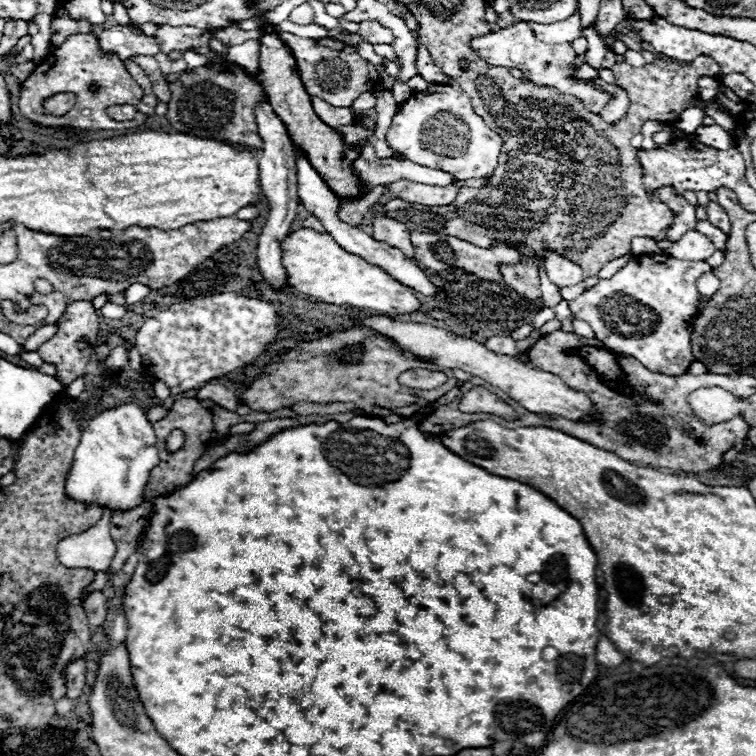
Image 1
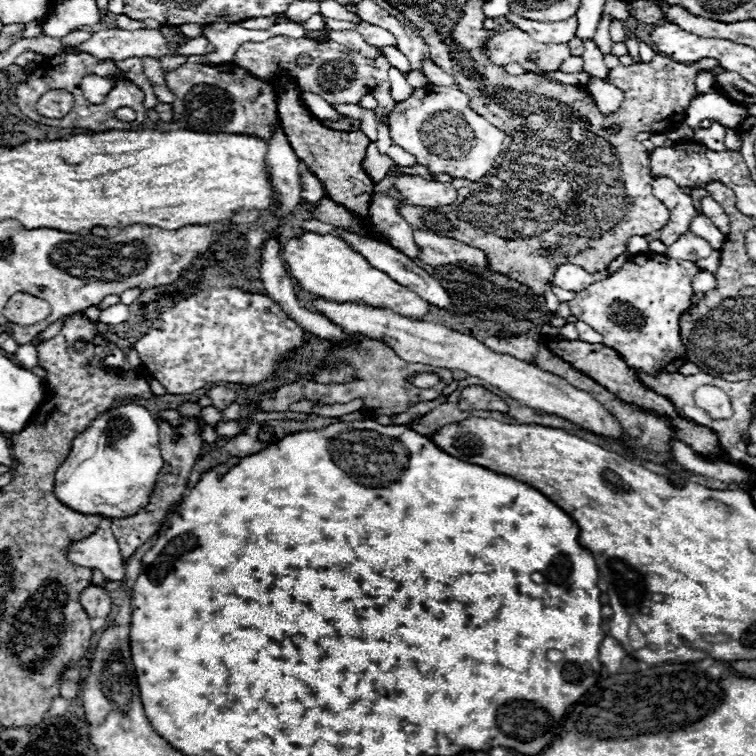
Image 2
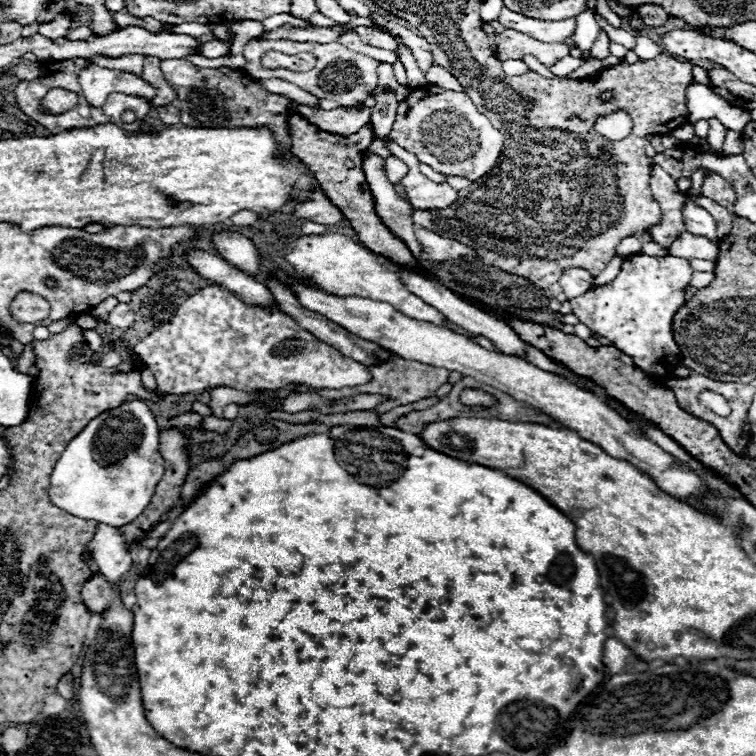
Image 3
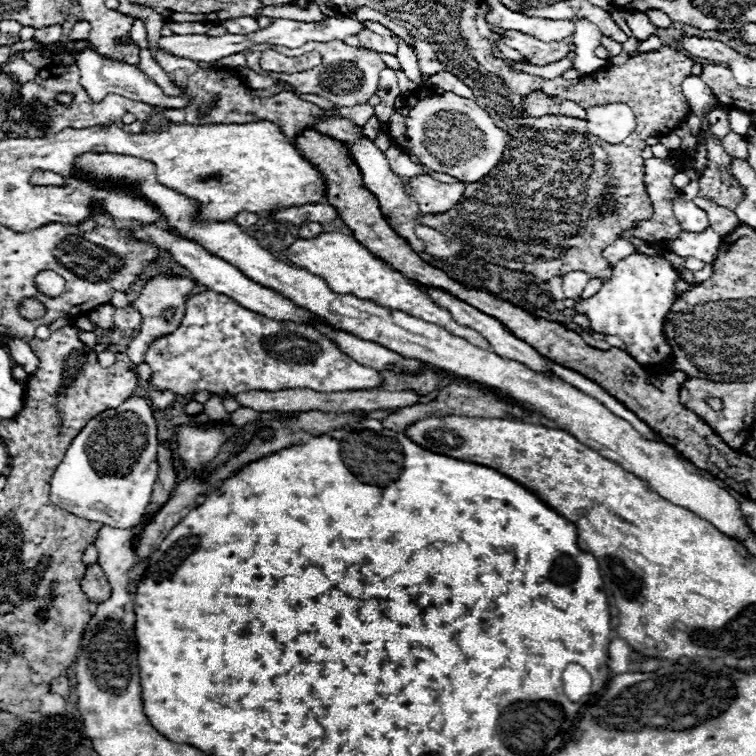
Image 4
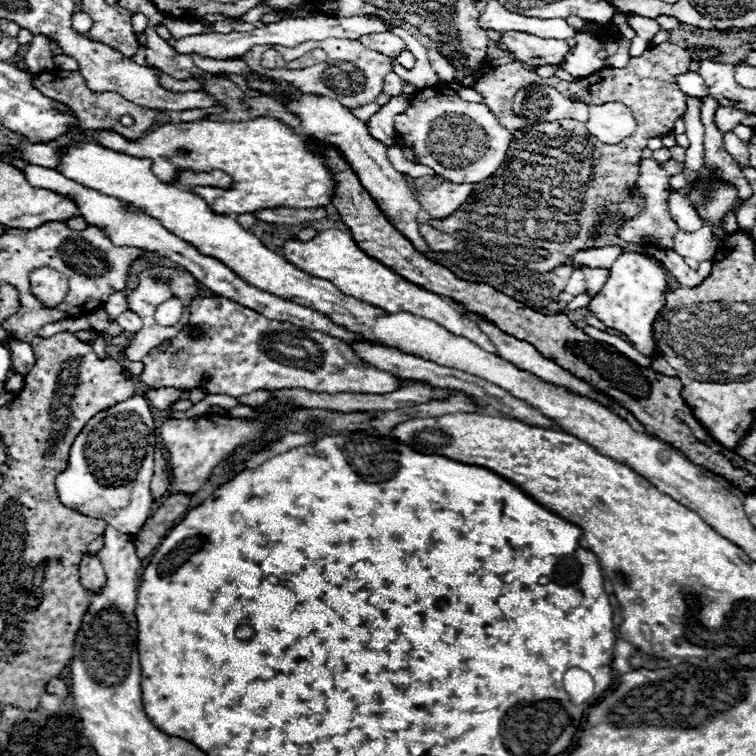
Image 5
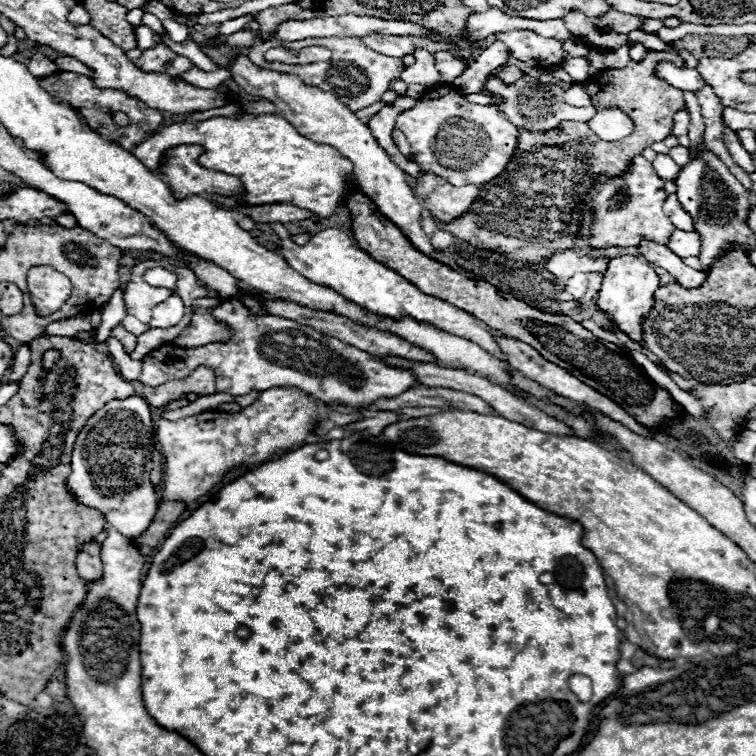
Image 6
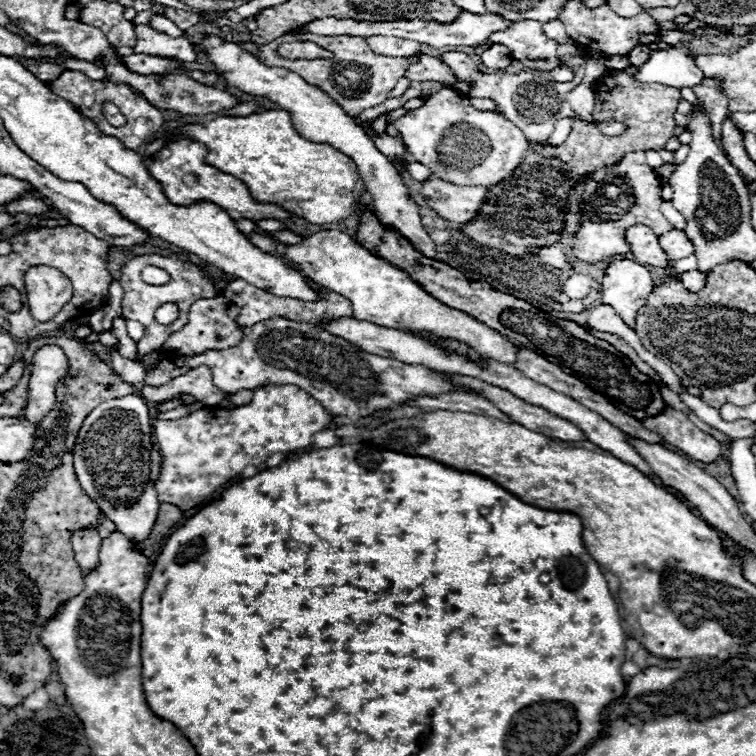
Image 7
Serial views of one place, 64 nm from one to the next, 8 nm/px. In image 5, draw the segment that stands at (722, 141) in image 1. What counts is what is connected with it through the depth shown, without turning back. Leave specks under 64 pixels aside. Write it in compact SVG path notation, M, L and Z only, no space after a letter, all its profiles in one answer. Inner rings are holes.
M720 106L716 110L716 116L714 116L714 124L716 128L720 128L720 132L730 132L734 130L734 126L742 122L742 124L748 124L752 128L752 114L746 114L742 110L736 110L736 108L726 108L726 106Z

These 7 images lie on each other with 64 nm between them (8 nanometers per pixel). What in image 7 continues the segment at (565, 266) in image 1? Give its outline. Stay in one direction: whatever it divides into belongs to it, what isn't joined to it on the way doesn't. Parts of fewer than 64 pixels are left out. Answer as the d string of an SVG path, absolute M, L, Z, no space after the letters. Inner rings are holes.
M572 274L566 282L564 282L564 292L570 296L570 298L586 298L588 292L590 292L590 278L584 276L584 274Z

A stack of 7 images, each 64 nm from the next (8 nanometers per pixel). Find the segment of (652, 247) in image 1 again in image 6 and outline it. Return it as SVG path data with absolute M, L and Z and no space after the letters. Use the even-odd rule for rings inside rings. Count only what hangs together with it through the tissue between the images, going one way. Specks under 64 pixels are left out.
M560 252L554 254L548 260L548 270L554 274L557 279L557 285L564 287L568 280L568 276L576 274L576 272L604 272L608 268L610 258L606 256L598 256L598 258L590 258L590 256L580 256L576 252Z

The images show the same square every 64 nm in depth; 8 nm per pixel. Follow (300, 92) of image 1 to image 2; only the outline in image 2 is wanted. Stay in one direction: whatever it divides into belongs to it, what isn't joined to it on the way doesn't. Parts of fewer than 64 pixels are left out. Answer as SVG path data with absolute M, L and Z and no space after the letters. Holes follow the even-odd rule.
M276 76L268 82L274 86L276 100L280 100L276 110L280 112L280 122L284 126L286 138L292 150L296 152L296 156L320 178L322 186L326 188L326 194L334 202L346 204L346 208L356 212L358 216L368 216L368 202L372 198L374 184L360 166L360 160L364 160L364 154L366 154L366 144L370 144L368 136L362 134L360 130L332 132L330 128L324 128L324 124L320 124L312 116L312 112L308 112L308 106L300 96L300 88L296 80L292 80L290 76Z

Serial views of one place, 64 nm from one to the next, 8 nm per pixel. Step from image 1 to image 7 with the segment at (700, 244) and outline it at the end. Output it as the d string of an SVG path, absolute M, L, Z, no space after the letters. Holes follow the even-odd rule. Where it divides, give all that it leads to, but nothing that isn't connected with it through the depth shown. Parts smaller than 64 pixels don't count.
M672 230L672 232L662 234L660 246L666 250L666 254L672 260L680 260L680 258L694 254L694 244L692 244L692 240L688 240L684 230Z

